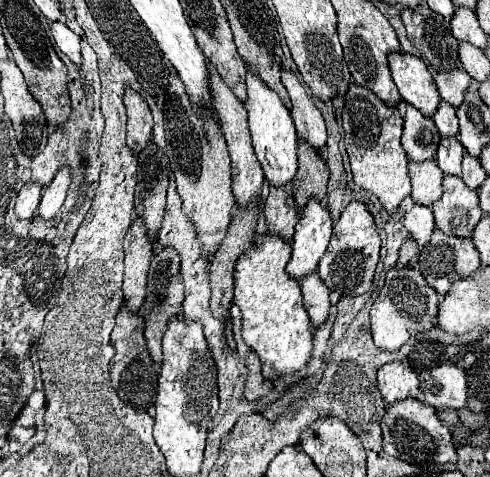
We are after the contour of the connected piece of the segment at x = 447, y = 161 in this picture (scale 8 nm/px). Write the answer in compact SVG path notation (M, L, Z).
M441 138L439 150L437 150L437 164L445 174L459 176L459 168L463 162L465 148L459 144L459 140L453 138Z

